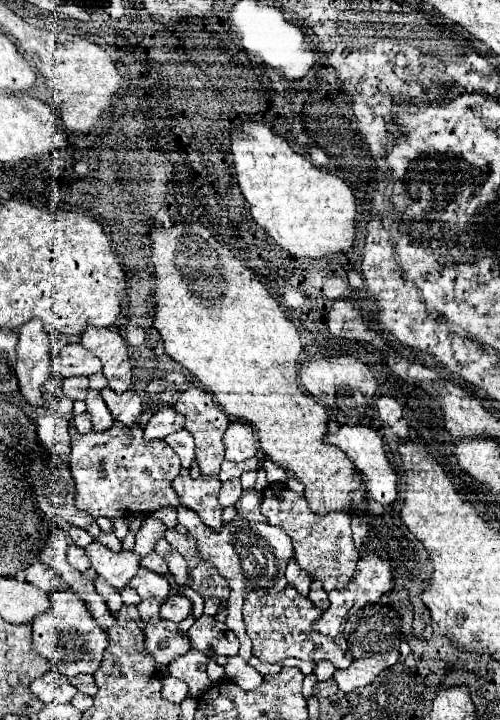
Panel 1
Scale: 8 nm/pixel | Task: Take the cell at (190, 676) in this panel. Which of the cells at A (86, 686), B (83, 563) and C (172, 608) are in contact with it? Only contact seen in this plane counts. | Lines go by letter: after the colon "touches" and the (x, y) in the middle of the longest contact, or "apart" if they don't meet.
A: apart
B: apart
C: apart

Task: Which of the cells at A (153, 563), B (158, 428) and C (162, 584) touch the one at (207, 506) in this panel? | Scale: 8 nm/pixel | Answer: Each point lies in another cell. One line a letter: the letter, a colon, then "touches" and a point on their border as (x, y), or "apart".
A: apart
B: apart
C: apart

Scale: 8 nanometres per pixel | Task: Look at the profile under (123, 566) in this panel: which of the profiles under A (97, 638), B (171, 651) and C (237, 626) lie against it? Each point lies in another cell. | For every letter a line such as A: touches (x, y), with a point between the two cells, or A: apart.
A: apart
B: apart
C: apart

